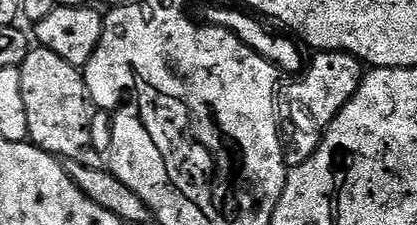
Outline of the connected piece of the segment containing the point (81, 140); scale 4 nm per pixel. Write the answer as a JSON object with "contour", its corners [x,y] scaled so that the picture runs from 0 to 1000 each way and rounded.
{"contour":[[[101,209],[77,213],[53,289],[43,293],[43,316],[50,333],[50,422],[60,422],[60,511],[70,511],[72,640],[144,707],[197,702],[197,680],[218,644],[218,502],[223,507],[218,431],[199,364],[197,320],[156,280],[146,244],[127,244],[127,227]]]}

